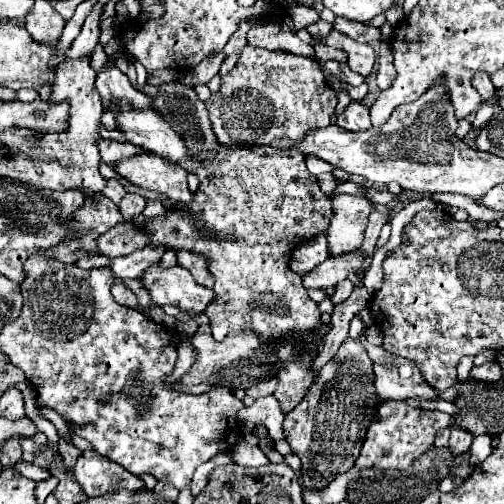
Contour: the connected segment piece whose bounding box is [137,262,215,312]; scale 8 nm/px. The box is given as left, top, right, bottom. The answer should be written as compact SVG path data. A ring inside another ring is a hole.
M161 262L151 264L141 278L137 278L149 292L153 304L181 306L183 312L203 312L205 306L215 298L213 290L199 286L187 268L175 264L163 268Z

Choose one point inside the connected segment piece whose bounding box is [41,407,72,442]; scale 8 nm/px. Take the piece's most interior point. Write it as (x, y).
(52, 416)

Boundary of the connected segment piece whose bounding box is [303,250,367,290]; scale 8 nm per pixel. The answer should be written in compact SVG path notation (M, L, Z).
M359 250L343 254L339 258L329 258L327 262L323 262L323 266L319 266L319 270L313 270L311 274L303 276L303 284L305 288L333 288L339 282L343 282L351 272L361 272L365 258L367 256Z

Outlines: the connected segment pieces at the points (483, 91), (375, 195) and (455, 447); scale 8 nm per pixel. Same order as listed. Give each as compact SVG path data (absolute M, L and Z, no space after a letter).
M477 72L477 74L473 76L473 86L475 86L475 90L481 94L483 100L491 100L493 94L495 94L495 86L493 86L493 82L489 80L489 74L485 74L485 72Z
M369 190L369 198L371 198L371 202L375 202L375 204L389 204L389 202L393 202L393 200L397 200L397 196L395 194L391 194L391 192L387 192L387 190Z
M453 424L451 426L451 440L449 440L449 448L453 452L467 452L471 448L471 442L473 442L473 434L467 432L465 428Z

